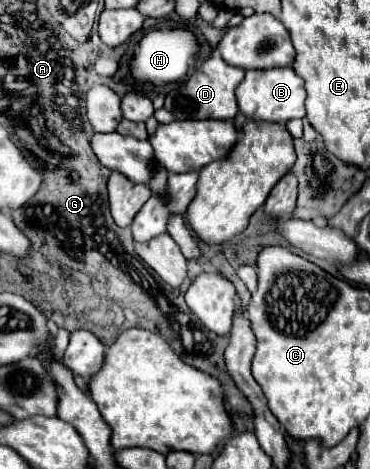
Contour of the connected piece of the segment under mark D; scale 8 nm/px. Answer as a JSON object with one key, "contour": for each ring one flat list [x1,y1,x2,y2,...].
{"contour":[[211,56,193,72,193,76,179,88,171,90,165,98,165,108,171,110,171,114,177,120,189,120,189,118,215,118,215,120,233,120,237,114,237,100,235,100,235,88,243,80,245,70,239,70,235,66,229,66,223,62,221,56]]}

